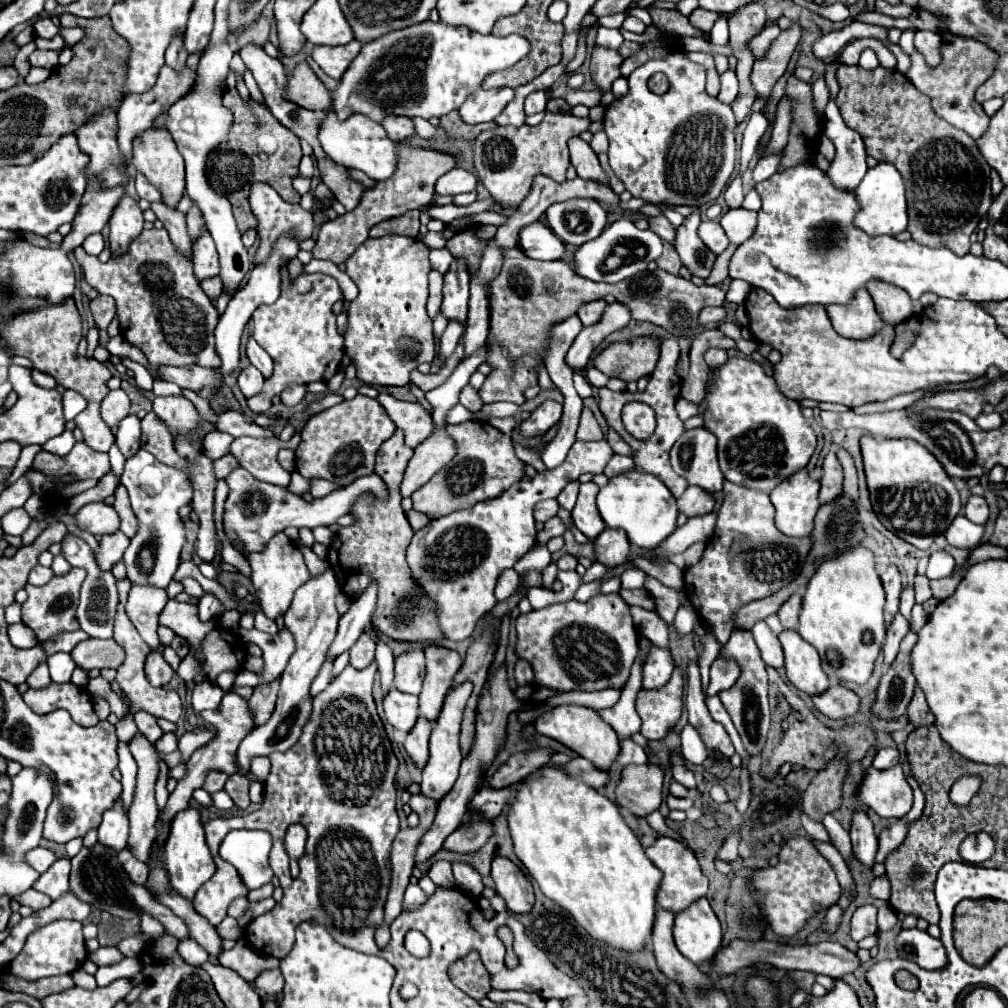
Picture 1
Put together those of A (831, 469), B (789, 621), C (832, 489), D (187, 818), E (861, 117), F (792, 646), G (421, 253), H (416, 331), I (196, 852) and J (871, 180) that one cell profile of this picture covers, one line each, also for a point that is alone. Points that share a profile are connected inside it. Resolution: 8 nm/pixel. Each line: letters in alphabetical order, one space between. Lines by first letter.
A C
B
D I
E
F
G H
J

